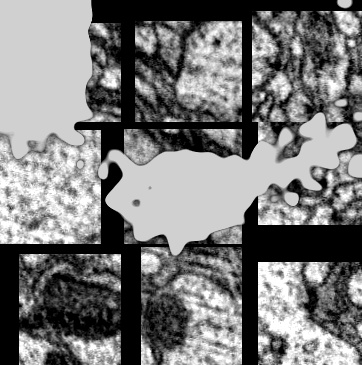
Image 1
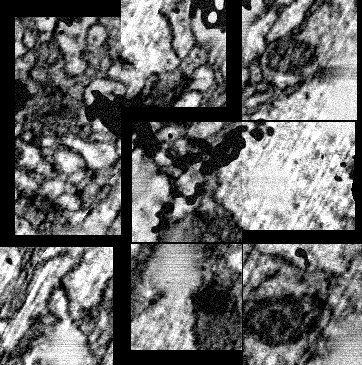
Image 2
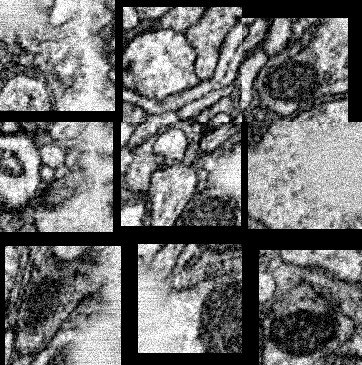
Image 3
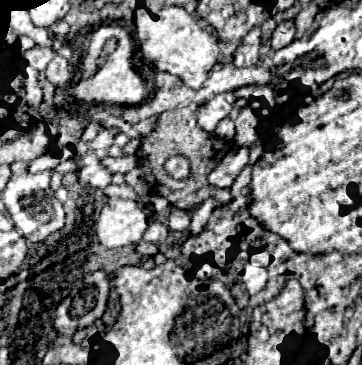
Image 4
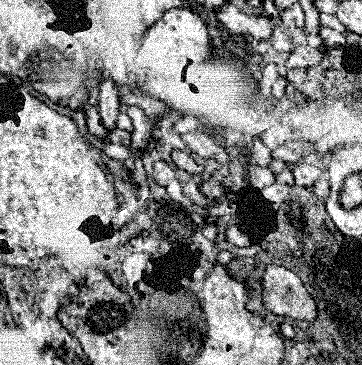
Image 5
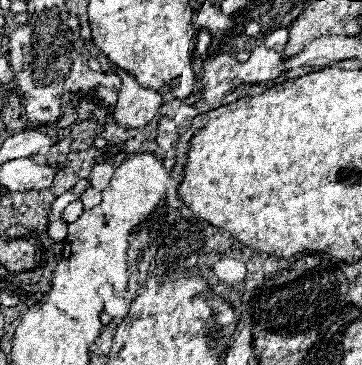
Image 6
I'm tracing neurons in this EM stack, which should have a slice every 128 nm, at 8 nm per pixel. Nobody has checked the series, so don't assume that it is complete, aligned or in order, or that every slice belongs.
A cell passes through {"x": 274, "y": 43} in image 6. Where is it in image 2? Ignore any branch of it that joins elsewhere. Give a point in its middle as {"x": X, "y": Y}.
{"x": 292, "y": 16}

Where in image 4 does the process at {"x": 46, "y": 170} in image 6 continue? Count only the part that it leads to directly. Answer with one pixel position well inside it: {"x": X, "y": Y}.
{"x": 92, "y": 174}

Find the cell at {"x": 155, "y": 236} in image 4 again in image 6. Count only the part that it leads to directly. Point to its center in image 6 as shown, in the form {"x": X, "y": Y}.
{"x": 51, "y": 342}

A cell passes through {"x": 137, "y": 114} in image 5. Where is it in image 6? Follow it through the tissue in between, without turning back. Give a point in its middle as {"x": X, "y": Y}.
{"x": 183, "y": 115}

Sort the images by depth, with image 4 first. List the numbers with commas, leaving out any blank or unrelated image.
4, 5, 3, 2, 1, 6

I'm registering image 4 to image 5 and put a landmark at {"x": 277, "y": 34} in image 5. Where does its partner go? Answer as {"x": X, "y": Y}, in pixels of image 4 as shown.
{"x": 62, "y": 30}

